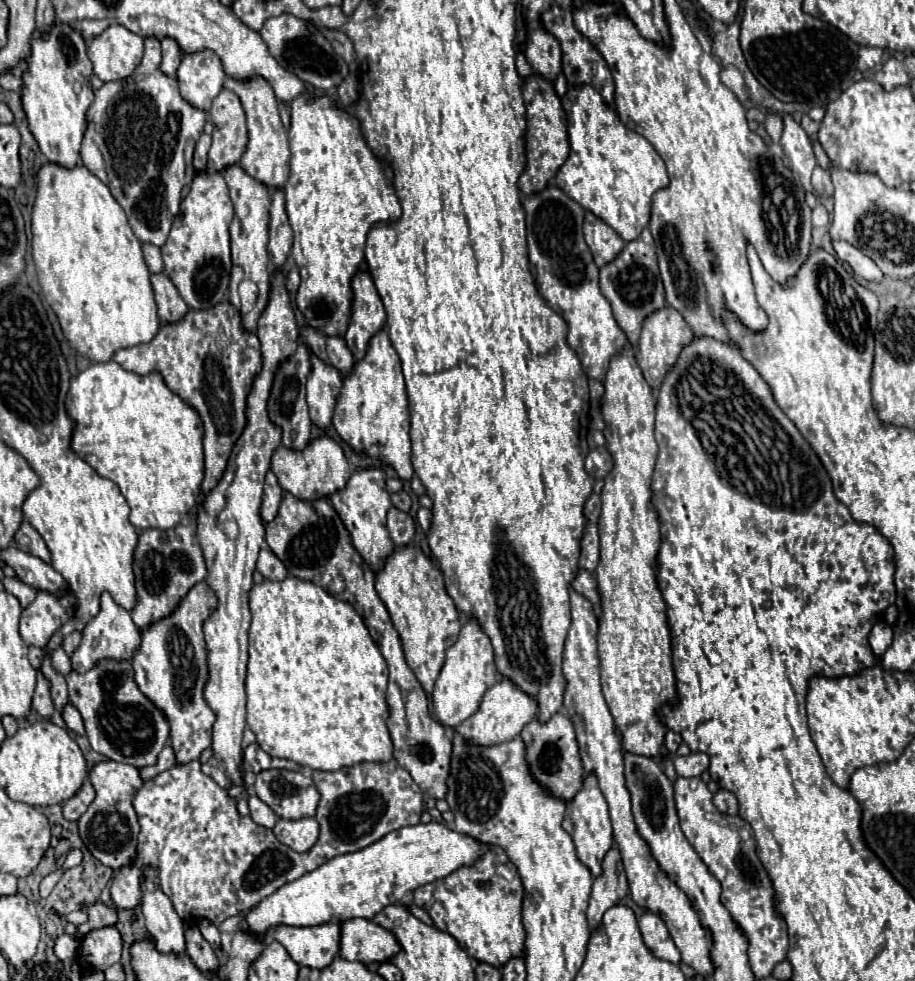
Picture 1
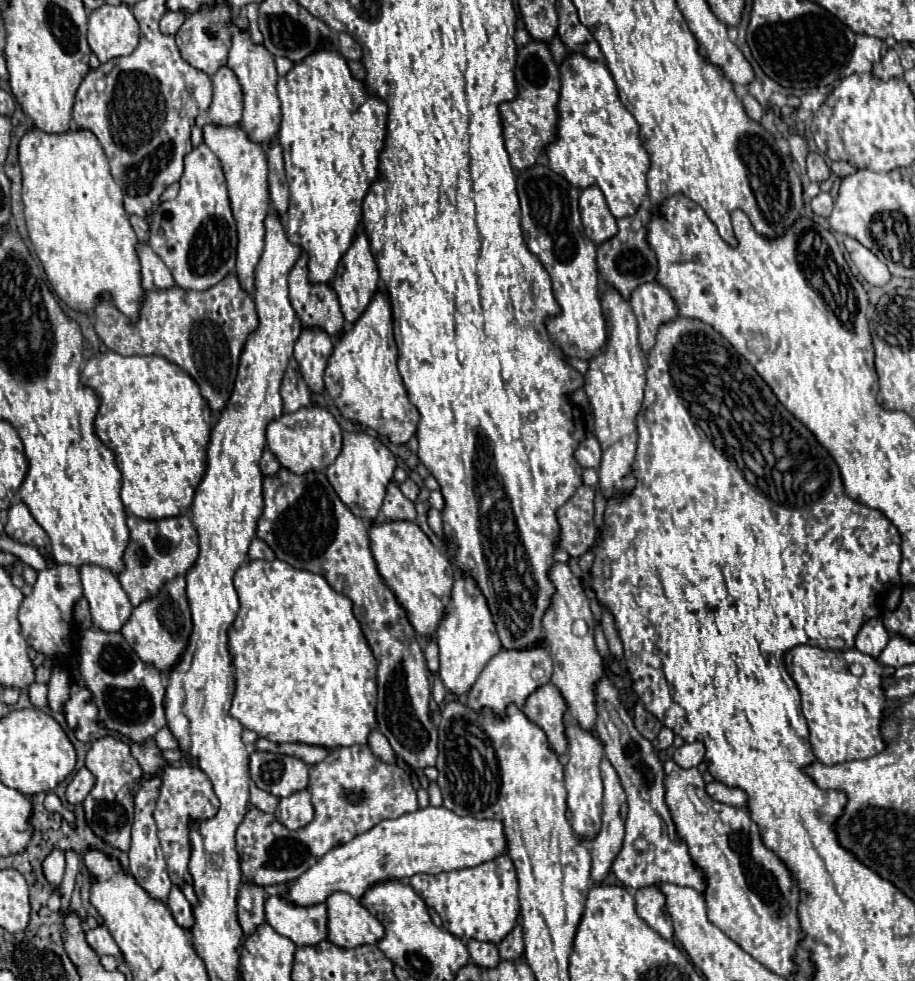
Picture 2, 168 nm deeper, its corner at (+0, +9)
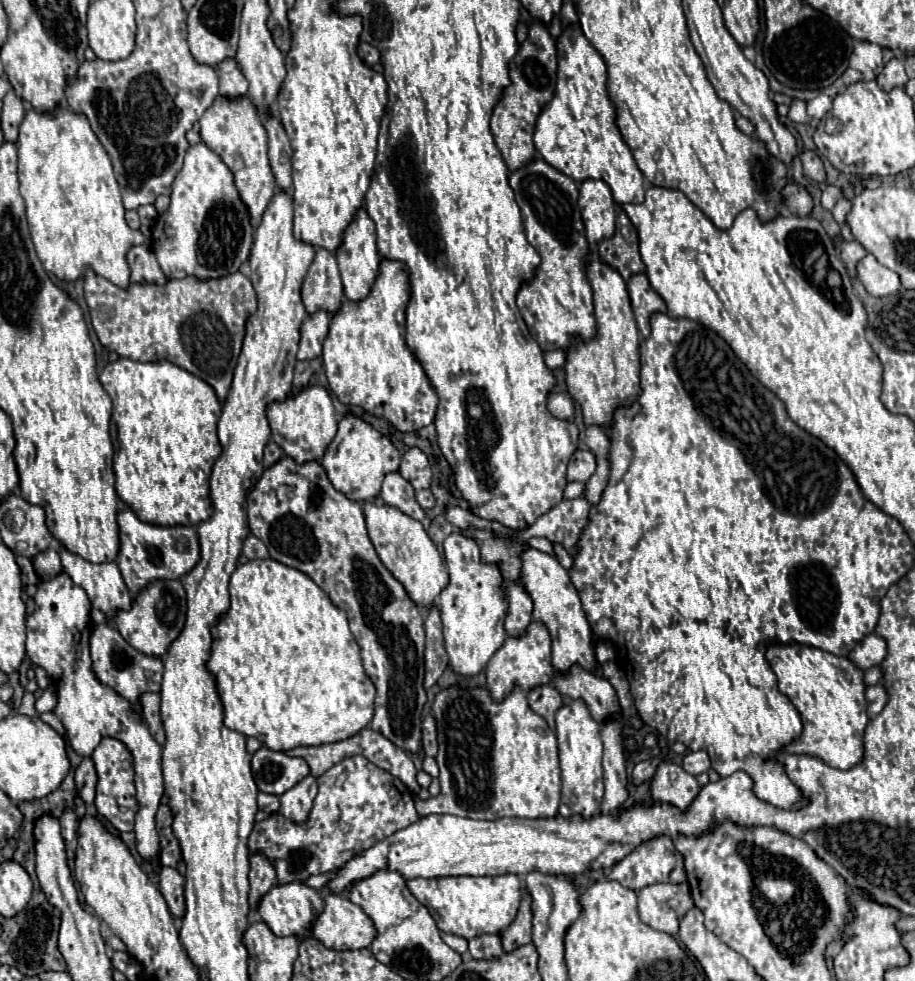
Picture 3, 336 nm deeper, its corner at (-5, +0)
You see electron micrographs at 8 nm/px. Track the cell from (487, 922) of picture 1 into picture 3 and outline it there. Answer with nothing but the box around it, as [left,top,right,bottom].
[408,874,522,938]

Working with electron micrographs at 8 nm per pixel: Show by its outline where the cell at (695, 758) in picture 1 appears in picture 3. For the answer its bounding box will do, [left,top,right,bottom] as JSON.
[682,750,710,776]

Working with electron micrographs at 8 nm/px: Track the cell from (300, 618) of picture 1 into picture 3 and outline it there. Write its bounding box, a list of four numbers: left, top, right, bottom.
[208,558,376,750]

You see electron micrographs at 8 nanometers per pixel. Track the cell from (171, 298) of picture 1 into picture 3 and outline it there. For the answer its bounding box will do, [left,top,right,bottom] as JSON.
[128,244,168,286]

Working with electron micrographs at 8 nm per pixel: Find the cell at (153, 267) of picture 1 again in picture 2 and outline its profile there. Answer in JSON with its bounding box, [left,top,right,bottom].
[129,215,149,241]

